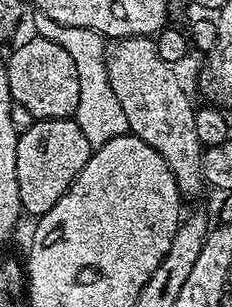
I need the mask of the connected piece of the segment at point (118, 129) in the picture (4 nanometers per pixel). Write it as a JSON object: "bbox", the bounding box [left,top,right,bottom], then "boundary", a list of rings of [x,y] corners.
{"bbox":[36,16,129,147],"boundary":[[[38,16],[36,36],[51,39],[51,43],[59,43],[71,59],[75,59],[75,71],[79,71],[79,107],[75,114],[75,120],[79,131],[87,135],[87,143],[91,147],[105,145],[111,139],[124,137],[129,133],[127,115],[123,115],[123,107],[119,99],[115,99],[115,91],[111,89],[111,83],[107,79],[106,38],[100,37],[95,31],[87,31],[83,27],[63,27],[51,19]]]}

